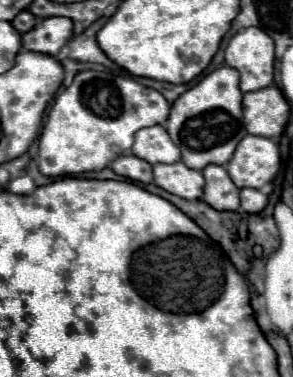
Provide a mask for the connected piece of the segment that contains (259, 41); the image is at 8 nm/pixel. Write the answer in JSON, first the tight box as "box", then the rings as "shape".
{"box":[226,26,274,90],"shape":[[[256,26],[232,36],[226,48],[226,64],[240,72],[240,90],[266,88],[274,80],[274,40]]]}

